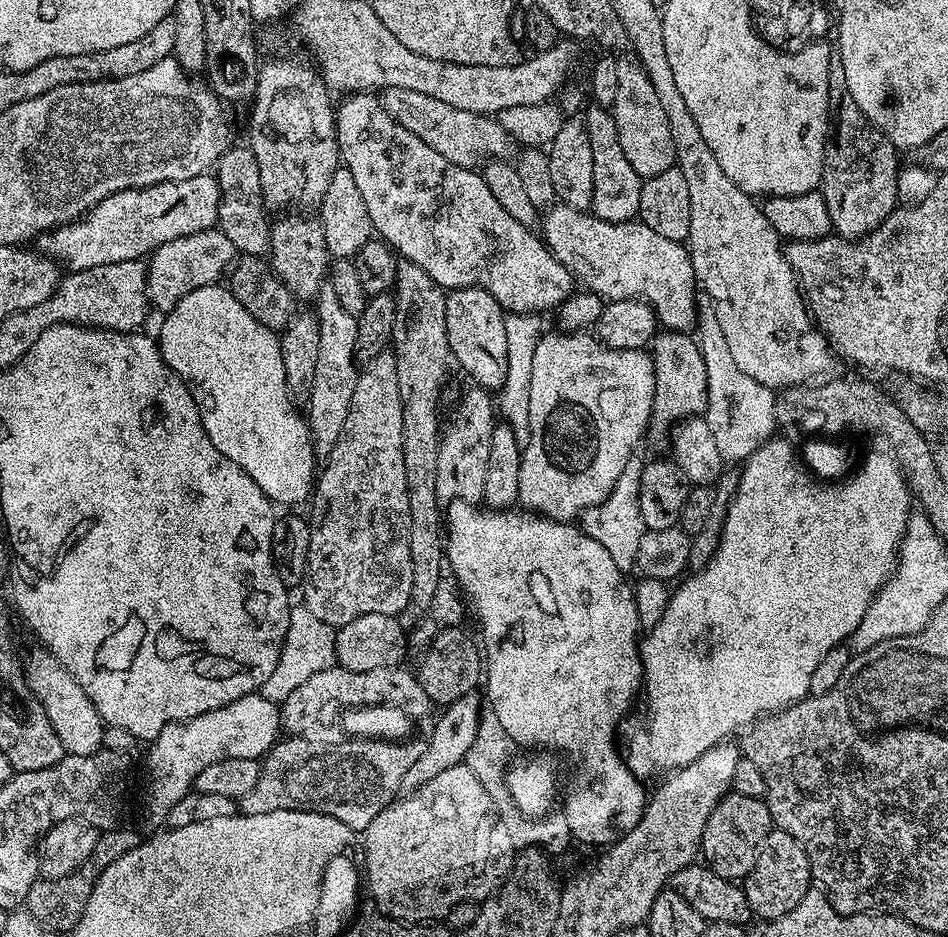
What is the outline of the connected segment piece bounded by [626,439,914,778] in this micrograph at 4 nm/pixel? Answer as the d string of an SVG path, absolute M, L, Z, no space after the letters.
M777 439L775 443L769 442L765 444L764 447L759 448L754 455L748 457L746 463L743 465L743 468L745 467L744 474L738 478L735 495L733 495L730 503L727 505L722 531L718 537L718 543L714 549L712 559L703 565L704 569L702 569L701 572L694 573L692 577L689 575L687 579L683 581L685 584L682 585L680 589L677 590L676 588L675 591L671 593L665 613L662 614L661 621L653 628L647 629L646 635L643 637L642 643L640 644L640 656L644 661L644 686L642 689L644 717L633 726L632 733L628 736L628 752L626 748L628 768L635 776L647 778L647 776L654 775L655 772L672 774L677 770L686 767L687 764L694 762L698 758L702 758L702 754L706 754L711 748L731 741L733 737L735 737L732 736L735 732L741 731L740 733L743 733L745 729L749 726L755 725L761 718L769 714L782 712L784 709L790 707L790 705L795 704L796 701L803 700L804 697L810 693L810 678L814 678L814 670L818 670L818 664L826 658L826 654L830 654L830 650L841 647L845 641L852 637L854 630L862 622L866 610L872 605L872 600L876 597L877 592L888 583L888 577L895 573L896 565L898 563L900 543L904 541L904 531L908 526L908 517L914 508L914 497L909 489L907 479L904 475L904 470L896 460L895 455L888 450L883 450L884 452L872 452L865 458L864 465L861 466L860 464L859 467L857 467L847 478L841 479L839 482L829 482L817 478L809 471L809 468L802 459L801 453L798 451L798 448L795 448L790 441L778 440L779 439Z

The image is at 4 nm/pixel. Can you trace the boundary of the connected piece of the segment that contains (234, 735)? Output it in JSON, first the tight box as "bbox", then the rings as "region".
{"bbox":[144,694,282,830],"region":[[[259,694],[243,696],[226,706],[198,714],[183,722],[167,724],[147,745],[148,757],[144,760],[144,768],[148,771],[148,793],[144,796],[144,808],[148,811],[149,826],[156,830],[167,821],[170,810],[174,810],[174,805],[182,802],[182,798],[193,791],[198,774],[202,774],[206,766],[214,766],[214,762],[222,762],[226,758],[260,760],[268,755],[268,751],[278,743],[281,736],[282,712],[277,701],[268,700]]]}

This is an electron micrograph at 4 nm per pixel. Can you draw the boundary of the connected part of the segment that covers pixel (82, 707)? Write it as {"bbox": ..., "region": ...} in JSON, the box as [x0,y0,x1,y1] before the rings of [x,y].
{"bbox":[23,647,104,756],"region":[[[43,647],[29,654],[23,661],[24,678],[33,696],[40,701],[54,734],[58,734],[58,742],[62,742],[65,753],[70,756],[93,756],[101,751],[104,743],[104,719],[98,714],[96,704],[82,690],[82,686],[72,675],[59,664],[51,652]]]}

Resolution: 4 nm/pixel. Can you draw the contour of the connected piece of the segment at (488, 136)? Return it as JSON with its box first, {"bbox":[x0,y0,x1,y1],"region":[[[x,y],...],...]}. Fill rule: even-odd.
{"bbox":[382,88,514,169],"region":[[[385,88],[382,103],[394,122],[406,126],[406,130],[410,130],[410,134],[418,134],[418,138],[422,138],[430,150],[438,150],[442,158],[463,168],[475,169],[485,162],[507,157],[504,155],[514,148],[513,141],[499,119],[475,116],[470,110],[457,110],[446,102],[438,102],[438,98],[430,98],[430,94],[418,94],[418,90]]]}

